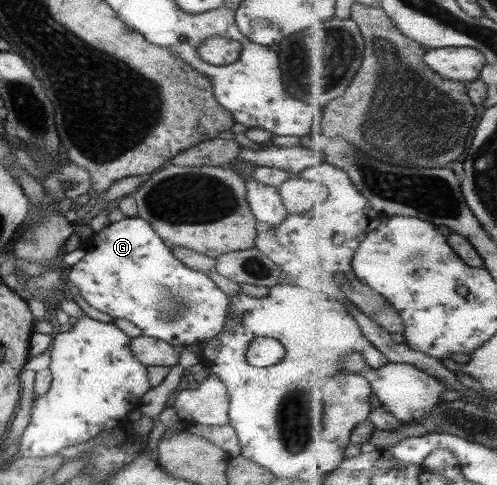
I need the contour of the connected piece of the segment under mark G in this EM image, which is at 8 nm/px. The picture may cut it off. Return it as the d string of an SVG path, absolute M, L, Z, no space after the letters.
M126 217L108 223L98 233L88 233L82 250L84 255L68 271L64 287L76 287L79 296L92 309L106 313L113 320L126 319L142 331L142 336L154 337L177 348L192 344L202 345L222 331L229 297L206 274L188 269L178 262L169 246L156 236L141 217Z

